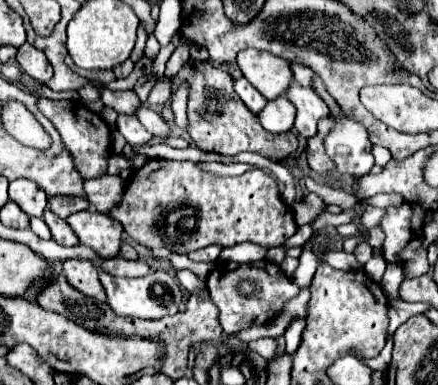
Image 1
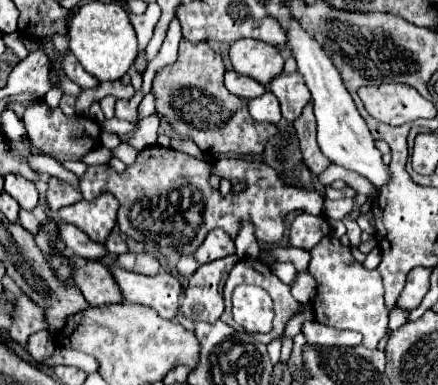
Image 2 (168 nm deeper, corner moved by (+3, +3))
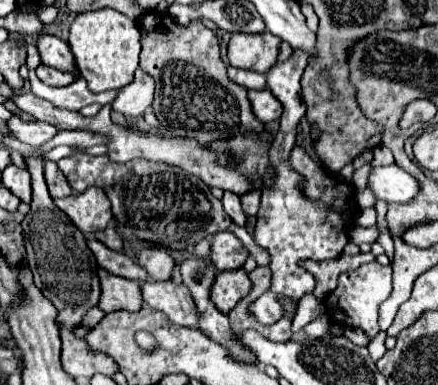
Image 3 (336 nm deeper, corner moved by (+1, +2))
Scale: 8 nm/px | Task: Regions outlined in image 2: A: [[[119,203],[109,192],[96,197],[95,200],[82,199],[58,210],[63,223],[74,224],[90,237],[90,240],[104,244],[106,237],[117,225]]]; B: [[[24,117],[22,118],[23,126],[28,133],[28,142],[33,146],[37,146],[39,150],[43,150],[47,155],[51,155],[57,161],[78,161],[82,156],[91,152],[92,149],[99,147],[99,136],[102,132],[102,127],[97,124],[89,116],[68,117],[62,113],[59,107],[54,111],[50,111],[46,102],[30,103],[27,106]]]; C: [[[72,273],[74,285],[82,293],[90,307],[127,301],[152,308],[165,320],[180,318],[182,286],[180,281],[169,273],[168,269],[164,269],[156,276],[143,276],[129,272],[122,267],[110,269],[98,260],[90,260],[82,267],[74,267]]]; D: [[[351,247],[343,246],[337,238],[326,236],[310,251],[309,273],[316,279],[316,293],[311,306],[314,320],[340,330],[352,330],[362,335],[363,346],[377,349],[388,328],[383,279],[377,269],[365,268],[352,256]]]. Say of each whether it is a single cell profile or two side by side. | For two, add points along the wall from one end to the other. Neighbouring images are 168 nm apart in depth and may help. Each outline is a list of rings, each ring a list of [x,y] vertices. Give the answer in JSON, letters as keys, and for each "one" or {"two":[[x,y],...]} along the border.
{"A":"one","B":"one","C":{"two":[[111,269],[110,272],[121,290],[123,300]]},"D":"one"}

